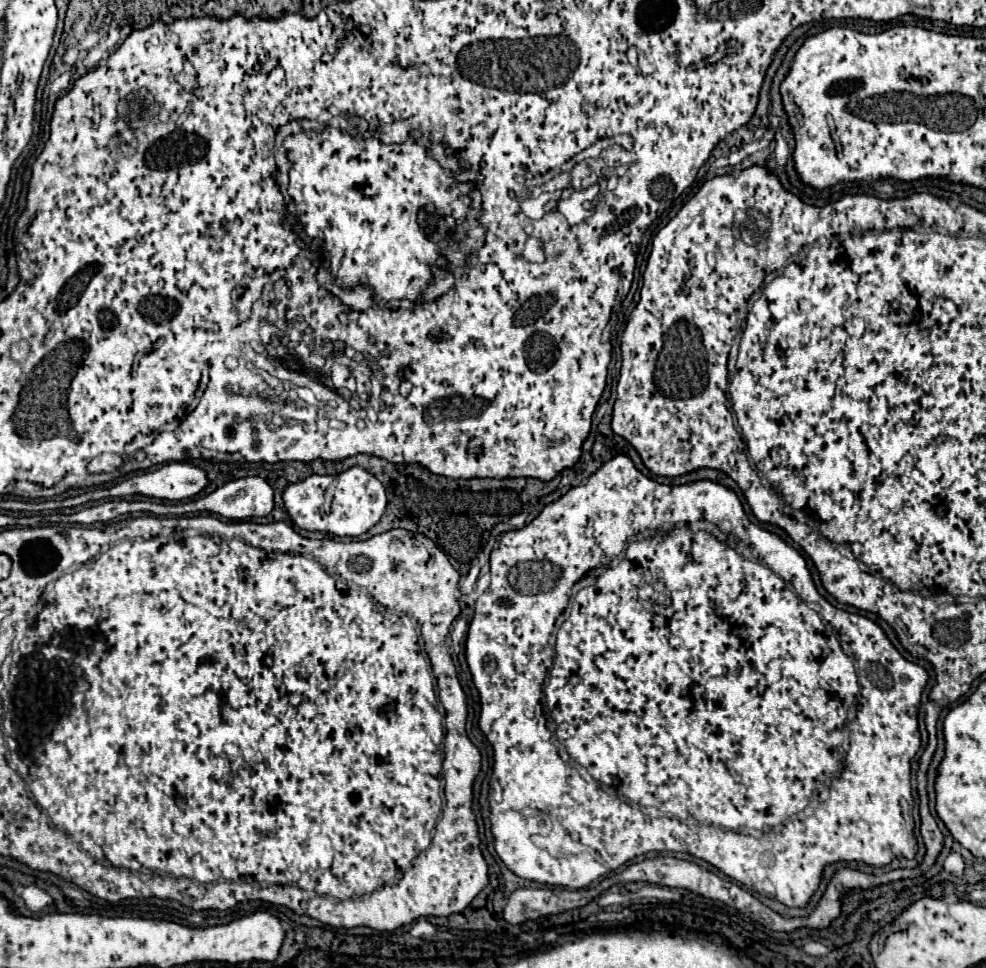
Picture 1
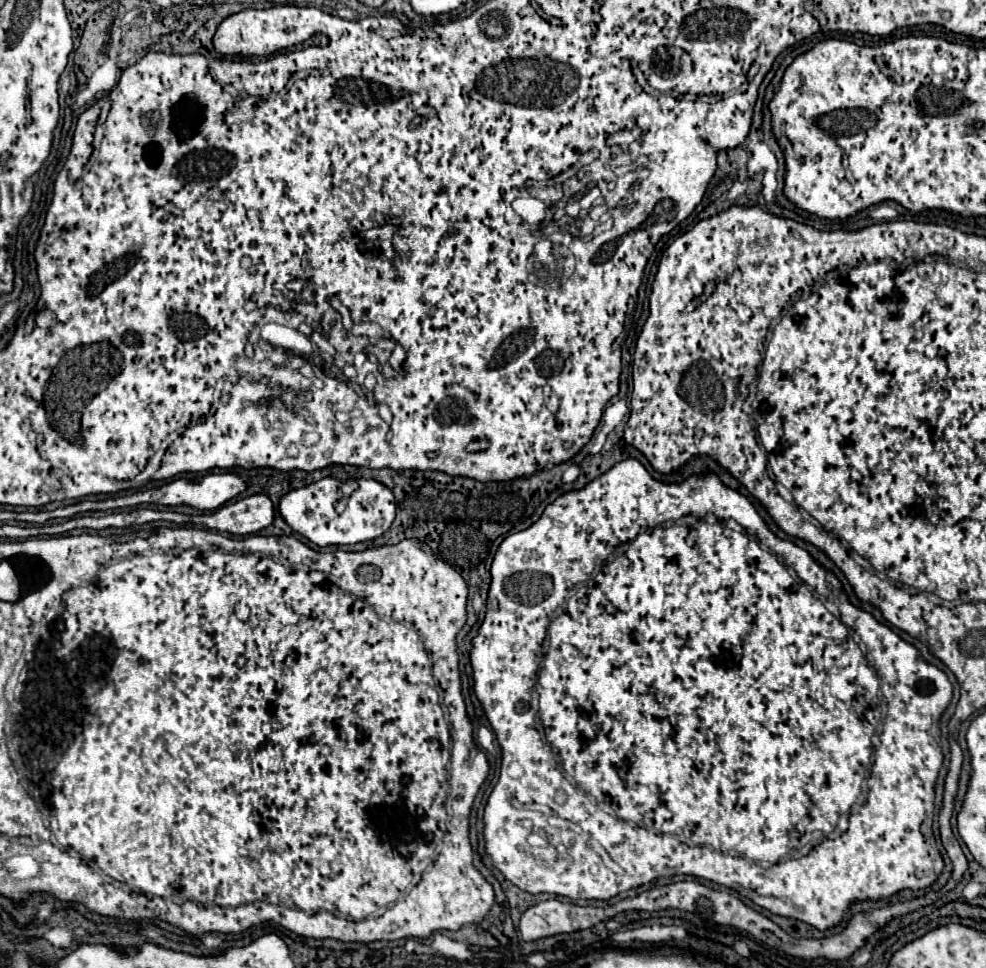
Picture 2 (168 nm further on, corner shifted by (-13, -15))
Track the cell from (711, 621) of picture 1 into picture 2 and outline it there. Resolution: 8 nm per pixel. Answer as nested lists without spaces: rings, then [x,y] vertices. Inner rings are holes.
[[[625,459],[625,461],[617,463],[613,469],[609,469],[607,473],[603,473],[601,477],[597,477],[595,481],[587,483],[585,489],[581,489],[581,491],[571,491],[571,493],[561,495],[557,501],[553,501],[551,505],[547,505],[545,513],[541,515],[541,519],[539,519],[535,525],[531,525],[531,527],[525,529],[525,531],[519,531],[519,533],[509,535],[509,537],[499,545],[497,555],[495,555],[493,565],[491,565],[491,589],[489,589],[489,599],[487,599],[487,615],[485,615],[481,627],[479,627],[477,637],[473,639],[473,651],[471,651],[471,667],[473,667],[475,695],[477,695],[477,699],[481,701],[483,709],[485,709],[485,713],[487,713],[489,725],[491,725],[491,729],[495,731],[497,741],[499,741],[501,751],[503,751],[501,775],[499,775],[499,781],[497,781],[497,785],[495,785],[495,789],[493,789],[489,801],[487,801],[485,815],[483,815],[483,821],[485,821],[485,849],[487,849],[489,857],[493,859],[493,865],[495,865],[495,867],[497,867],[497,869],[499,869],[499,871],[501,871],[513,885],[517,885],[519,889],[523,889],[523,891],[527,891],[527,893],[533,893],[533,895],[537,895],[537,893],[553,893],[553,895],[561,895],[561,897],[569,897],[569,899],[599,899],[599,901],[611,899],[611,897],[615,897],[615,895],[619,895],[619,893],[623,893],[623,891],[627,891],[627,889],[645,885],[645,883],[649,883],[649,881],[653,881],[653,879],[657,879],[657,877],[695,875],[695,877],[703,877],[703,879],[707,879],[707,881],[715,881],[717,885],[735,889],[735,891],[741,893],[743,897],[751,899],[755,905],[759,905],[759,907],[763,907],[763,909],[769,909],[769,911],[775,913],[775,915],[793,917],[793,919],[799,919],[799,921],[803,921],[803,923],[809,923],[809,925],[817,927],[819,931],[825,931],[825,929],[829,929],[831,925],[837,925],[837,923],[841,921],[845,909],[849,907],[849,903],[855,901],[855,899],[883,899],[883,897],[891,897],[893,893],[897,893],[897,891],[901,891],[901,889],[925,889],[925,887],[929,887],[929,885],[939,877],[939,873],[943,871],[943,859],[941,859],[941,853],[939,853],[939,849],[937,849],[937,843],[935,843],[931,825],[933,825],[933,799],[935,799],[935,789],[933,789],[933,787],[935,787],[935,781],[937,781],[939,767],[941,767],[941,763],[943,763],[943,753],[941,753],[941,745],[939,745],[939,737],[941,737],[941,731],[939,731],[939,719],[941,719],[941,713],[945,711],[945,707],[949,705],[951,697],[953,697],[953,685],[949,683],[947,675],[945,675],[941,669],[937,669],[937,667],[925,663],[925,661],[919,657],[919,651],[917,651],[913,645],[905,643],[905,641],[903,641],[899,635],[895,635],[889,627],[877,623],[871,615],[867,615],[865,611],[859,611],[857,607],[849,605],[847,599],[843,599],[843,601],[839,601],[839,613],[841,613],[839,617],[841,617],[841,621],[843,621],[847,627],[851,627],[851,629],[859,635],[862,642],[865,643],[865,647],[867,647],[867,649],[865,649],[867,661],[871,663],[871,667],[873,667],[875,673],[879,675],[879,677],[877,677],[877,675],[871,671],[871,667],[867,665],[867,661],[865,661],[861,649],[855,645],[855,641],[853,641],[849,629],[843,627],[843,623],[839,623],[839,619],[837,619],[835,615],[831,615],[831,613],[823,607],[823,603],[821,603],[815,595],[811,595],[811,591],[809,591],[809,589],[813,589],[821,599],[831,599],[833,591],[839,591],[839,587],[841,587],[839,581],[837,581],[831,573],[827,573],[823,567],[819,567],[819,565],[813,561],[813,557],[811,557],[805,549],[797,547],[797,545],[791,543],[791,541],[785,541],[785,539],[775,537],[775,535],[769,531],[769,527],[765,525],[765,521],[759,517],[759,513],[755,511],[755,507],[749,503],[749,499],[747,499],[745,495],[741,495],[741,493],[737,493],[737,491],[725,487],[715,475],[707,475],[707,477],[689,477],[683,485],[667,485],[667,483],[659,483],[659,481],[655,481],[655,479],[647,473],[647,469],[645,469],[637,459]],[[687,483],[689,483],[689,485],[687,485]],[[683,485],[685,485],[685,487],[683,487]],[[685,515],[693,515],[693,517],[705,517],[706,515],[706,521],[699,521],[693,529],[685,527],[684,518],[681,521],[682,523],[680,523],[681,525],[661,527],[661,525],[665,525],[665,523],[669,523],[669,521],[675,523],[675,521],[679,521],[679,519],[685,517]],[[717,519],[719,519],[719,521],[729,521],[729,519],[733,519],[733,521],[737,521],[749,535],[737,533],[737,531],[731,531],[731,529],[725,529],[725,527],[721,527],[721,525],[709,525],[709,523],[717,523]],[[649,525],[653,525],[653,527],[649,527]],[[643,529],[647,529],[647,531],[643,531]],[[641,531],[643,531],[643,533],[641,533]],[[751,535],[757,535],[757,539],[751,537]],[[631,539],[633,539],[633,541],[631,541]],[[757,541],[759,541],[759,543],[757,543]],[[625,543],[627,543],[627,545],[625,545]],[[759,545],[761,545],[763,549],[767,549],[767,551],[763,551]],[[623,547],[625,547],[625,549],[623,549]],[[621,549],[623,549],[623,553],[619,553],[613,561],[607,563],[607,559],[609,559],[613,553],[621,551]],[[769,551],[771,551],[773,555],[771,555]],[[775,555],[777,555],[781,561],[785,561],[785,565],[789,565],[789,569],[793,569],[793,571],[797,573],[797,577],[799,577],[803,583],[801,583],[799,579],[795,579],[795,577],[789,573],[789,569],[777,561]],[[603,563],[605,563],[605,567],[603,567],[597,575],[591,577],[593,567],[601,567]],[[583,581],[587,581],[587,583],[583,583]],[[807,587],[809,587],[809,589],[807,589]],[[571,591],[573,592],[571,593]],[[569,593],[571,593],[570,596]],[[563,605],[565,606],[563,607]],[[551,619],[553,619],[553,621],[551,621]],[[547,627],[549,627],[549,629],[547,629]],[[539,667],[541,667],[541,671],[539,671]],[[537,673],[539,673],[539,679],[537,679]],[[535,679],[537,679],[537,687],[535,687]],[[879,679],[883,681],[881,693],[883,693],[883,701],[885,701],[885,705],[887,705],[887,719],[885,719],[883,733],[879,735],[879,745],[875,747],[875,761],[873,761],[873,767],[871,767],[871,775],[869,775],[869,779],[867,779],[867,783],[869,783],[869,797],[867,797],[867,801],[859,807],[857,813],[851,813],[851,807],[855,805],[855,801],[857,801],[857,797],[859,797],[859,793],[861,793],[861,783],[863,783],[863,779],[865,779],[865,773],[867,773],[867,767],[869,767],[869,761],[871,761],[871,749],[873,749],[871,737],[873,737],[873,733],[875,733],[877,721],[882,719],[880,698],[879,695],[877,695],[877,691],[880,689]],[[531,701],[539,701],[538,708],[536,707],[536,709],[533,709]],[[539,721],[541,721],[541,723],[539,723]],[[547,743],[549,743],[553,749],[551,749]],[[515,763],[521,763],[521,767],[519,767],[521,773],[511,773],[511,771],[509,771]],[[568,776],[574,779],[574,783],[565,779],[565,777]],[[577,785],[579,785],[579,787],[577,787]],[[559,789],[563,789],[565,795],[567,795],[567,801],[565,801],[563,805],[559,805],[559,803],[555,801],[555,795],[557,795]],[[587,793],[593,795],[593,801],[591,801],[591,797],[589,797]],[[849,813],[851,813],[851,817],[849,817],[849,827],[847,827],[847,831],[843,831],[843,833],[841,833],[839,837],[835,837],[835,839],[829,839],[831,833],[833,833],[833,829],[837,827],[837,821],[839,821],[843,815],[849,815]],[[619,817],[621,817],[621,819],[619,819]],[[623,819],[625,819],[625,821],[635,821],[635,823],[639,823],[641,827],[629,825],[629,823],[625,823]],[[645,827],[647,827],[647,829],[645,829]],[[667,833],[669,833],[669,835],[667,835]],[[689,839],[691,839],[691,843],[689,843]],[[590,840],[595,840],[596,847],[589,847]],[[683,841],[685,841],[685,843],[683,843]],[[819,841],[821,841],[821,843],[819,843]],[[619,843],[621,843],[621,845],[619,845]],[[703,845],[709,845],[709,847],[703,847]],[[715,849],[717,849],[717,851],[715,851]],[[807,851],[809,851],[809,853],[807,853]],[[731,853],[737,853],[737,855],[731,855]],[[743,855],[745,855],[745,857],[751,857],[751,859],[743,859]],[[799,855],[801,855],[801,857],[799,857]]]

